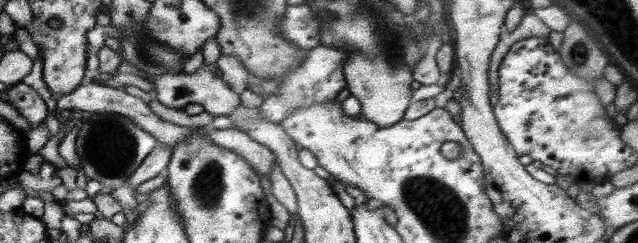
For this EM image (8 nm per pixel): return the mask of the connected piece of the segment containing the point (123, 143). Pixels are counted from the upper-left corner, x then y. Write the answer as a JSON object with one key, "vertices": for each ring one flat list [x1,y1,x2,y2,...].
{"vertices":[[116,113,108,115,97,115,87,119,80,127,76,137,76,153,84,173,88,179,100,181,102,185,113,186,112,194,122,206,126,223,124,226,132,225,139,216,136,206,135,189,127,182,128,177,134,173,135,169,142,163,142,160,156,147,156,138,150,136,140,127,136,126,129,118]]}

